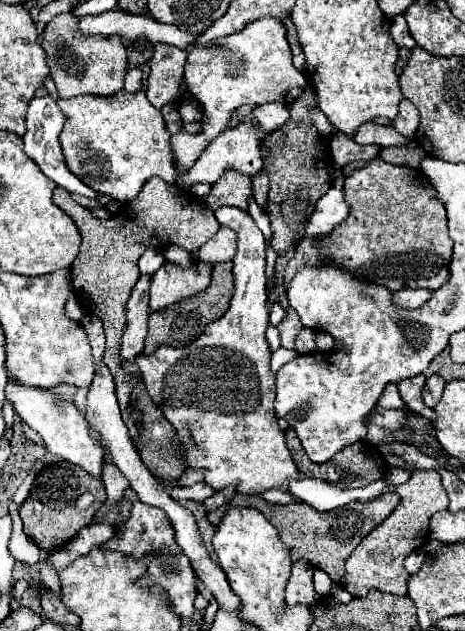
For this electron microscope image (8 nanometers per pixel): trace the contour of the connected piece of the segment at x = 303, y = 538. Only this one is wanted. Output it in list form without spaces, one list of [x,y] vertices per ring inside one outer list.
[[[385,491],[379,495],[379,499],[373,499],[371,503],[351,503],[351,507],[339,507],[335,511],[315,511],[313,507],[307,507],[307,503],[291,503],[291,505],[273,505],[267,503],[259,495],[235,495],[227,505],[243,505],[243,507],[255,507],[259,509],[271,525],[279,531],[281,541],[291,551],[291,561],[307,559],[313,567],[323,569],[333,583],[337,583],[345,575],[345,559],[353,553],[353,549],[361,543],[369,531],[373,531],[377,525],[381,525],[393,509],[399,505],[399,495],[395,491]]]

